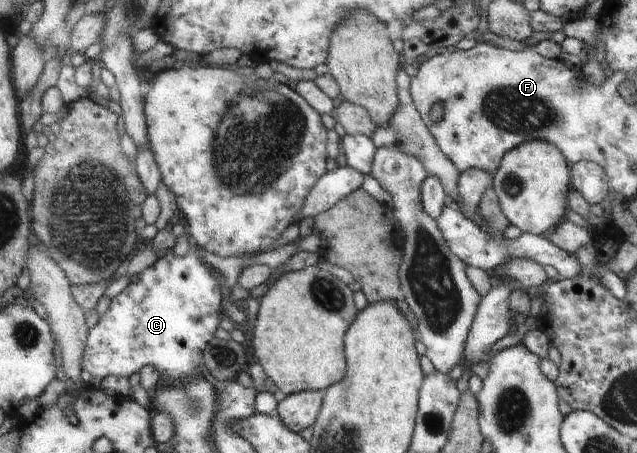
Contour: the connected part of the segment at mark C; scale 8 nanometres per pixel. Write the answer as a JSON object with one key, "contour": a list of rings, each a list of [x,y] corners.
{"contour":[[[192,243],[190,252],[183,258],[175,256],[173,250],[159,256],[151,268],[145,268],[139,274],[138,282],[130,282],[129,286],[111,300],[107,312],[99,318],[99,322],[88,332],[87,346],[83,354],[83,371],[86,373],[85,385],[99,388],[101,380],[109,376],[128,378],[139,373],[144,366],[153,366],[159,376],[177,384],[197,368],[203,350],[213,340],[213,334],[219,326],[219,306],[221,292],[217,276],[211,268],[203,266],[201,256],[205,256],[203,248]]]}

